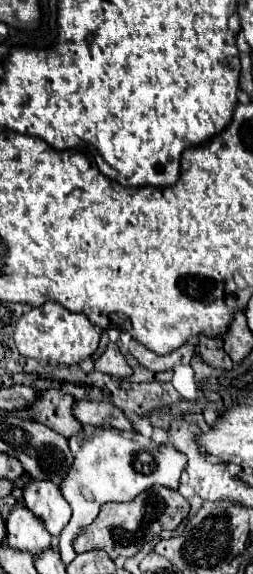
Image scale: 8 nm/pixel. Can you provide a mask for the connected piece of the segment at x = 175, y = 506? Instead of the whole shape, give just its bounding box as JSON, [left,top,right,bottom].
[75,486,191,558]

